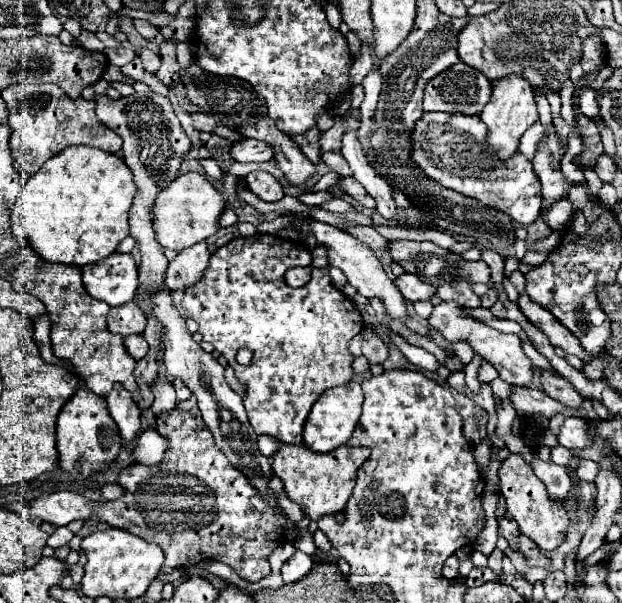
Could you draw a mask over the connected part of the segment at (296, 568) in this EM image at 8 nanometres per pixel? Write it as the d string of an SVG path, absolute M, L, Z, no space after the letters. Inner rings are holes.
M295 551L293 557L289 557L283 565L283 581L285 583L293 583L303 579L309 571L313 569L313 557L303 553L303 551Z

